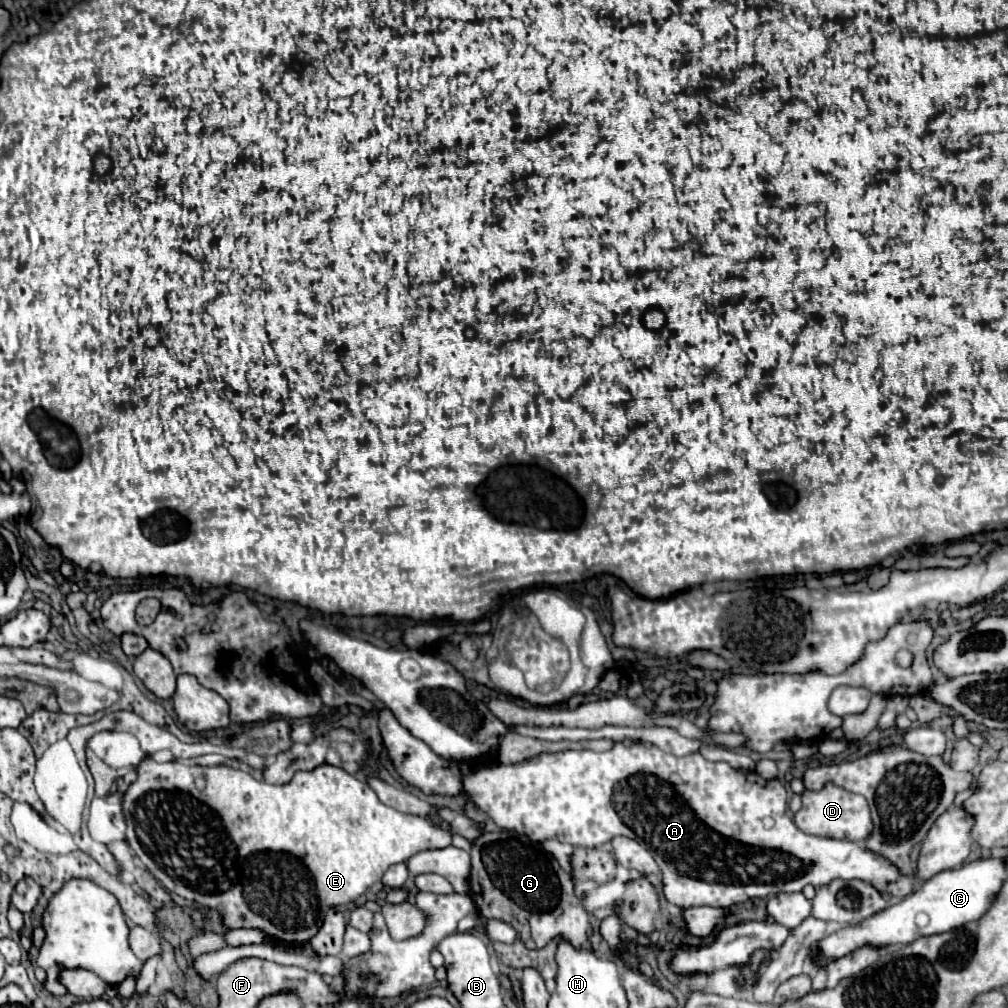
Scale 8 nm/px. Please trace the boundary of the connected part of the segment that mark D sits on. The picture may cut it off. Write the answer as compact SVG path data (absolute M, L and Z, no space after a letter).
M825 784L821 790L805 790L803 792L803 808L795 814L795 824L805 834L853 840L853 842L865 840L873 828L867 800L863 796L853 794L835 784Z

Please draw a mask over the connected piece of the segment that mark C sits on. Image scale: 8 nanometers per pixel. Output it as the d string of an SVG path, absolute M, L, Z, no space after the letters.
M993 858L975 860L953 870L943 870L933 878L929 878L917 892L909 894L903 902L879 912L877 916L865 920L863 924L843 926L841 930L817 942L817 950L823 956L821 960L841 958L865 944L871 944L877 948L891 946L891 944L907 944L921 936L941 934L957 926L963 926L965 922L979 920L989 908L995 894L999 892L1005 878L1007 878L1007 868L1003 860L993 860Z

